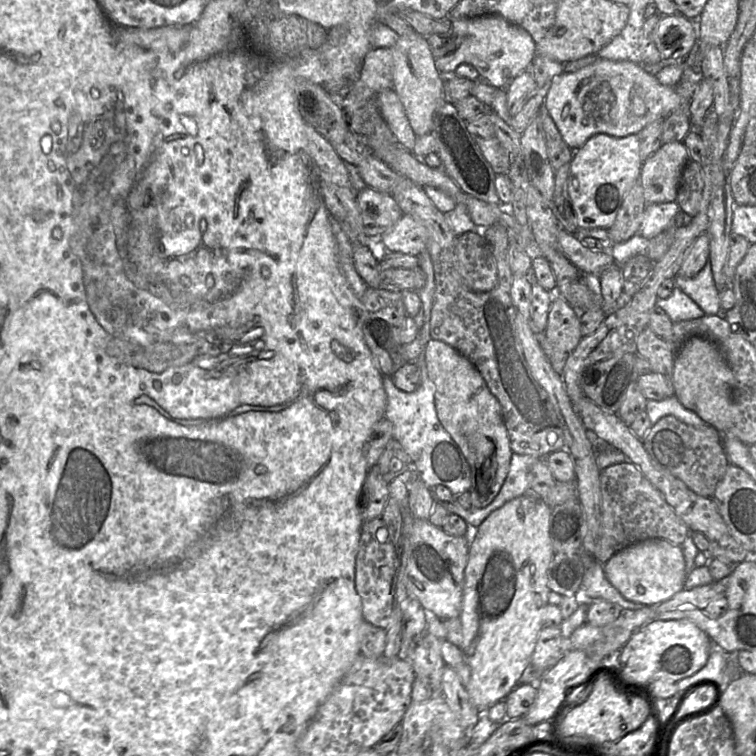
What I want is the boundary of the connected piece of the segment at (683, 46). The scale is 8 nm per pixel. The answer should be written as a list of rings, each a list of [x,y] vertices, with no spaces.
[[[680,14],[662,15],[652,38],[662,59],[685,59],[698,41],[698,30],[693,20]]]

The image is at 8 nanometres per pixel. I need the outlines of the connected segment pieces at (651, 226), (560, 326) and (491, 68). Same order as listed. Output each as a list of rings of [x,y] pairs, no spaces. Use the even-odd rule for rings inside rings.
[[[677,201],[647,204],[638,233],[652,239],[674,225],[679,209]]]
[[[553,296],[544,334],[556,349],[570,353],[580,342],[579,313],[560,296]]]
[[[497,14],[473,18],[437,20],[433,33],[427,37],[435,67],[440,74],[449,76],[462,64],[475,67],[480,77],[496,88],[506,88],[509,82],[528,69],[536,55],[536,43],[522,27]]]

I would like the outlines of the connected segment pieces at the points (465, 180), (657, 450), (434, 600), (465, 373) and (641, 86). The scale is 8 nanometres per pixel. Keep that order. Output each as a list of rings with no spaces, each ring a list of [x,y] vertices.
[[[443,100],[433,115],[433,126],[430,132],[437,142],[437,155],[444,171],[456,182],[460,189],[471,197],[488,204],[500,205],[495,189],[496,173],[485,159],[477,145],[476,138],[466,126],[453,102]]]
[[[664,416],[641,440],[657,469],[680,479],[691,491],[702,497],[713,497],[730,464],[723,447],[722,433],[710,425],[693,427],[674,416]]]
[[[414,517],[411,533],[403,541],[403,551],[398,551],[397,555],[397,571],[401,565],[405,567],[408,594],[416,598],[425,610],[439,617],[460,618],[469,548],[469,534],[451,536],[428,519]]]
[[[430,339],[424,349],[429,379],[435,385],[435,408],[439,421],[461,449],[471,467],[472,484],[469,489],[472,508],[483,508],[497,496],[507,477],[513,451],[504,423],[502,407],[491,393],[477,368],[450,345]]]
[[[600,59],[579,70],[555,76],[543,105],[565,143],[575,151],[595,134],[607,134],[618,138],[637,134],[648,124],[666,118],[674,110],[682,107],[682,98],[676,90],[676,85],[661,84],[655,75],[648,73],[639,63]]]

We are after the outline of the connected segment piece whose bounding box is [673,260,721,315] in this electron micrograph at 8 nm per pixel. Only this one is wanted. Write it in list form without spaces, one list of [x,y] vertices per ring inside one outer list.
[[[709,260],[694,277],[687,278],[677,274],[673,280],[675,285],[688,295],[706,315],[721,314],[720,292],[715,286]]]

